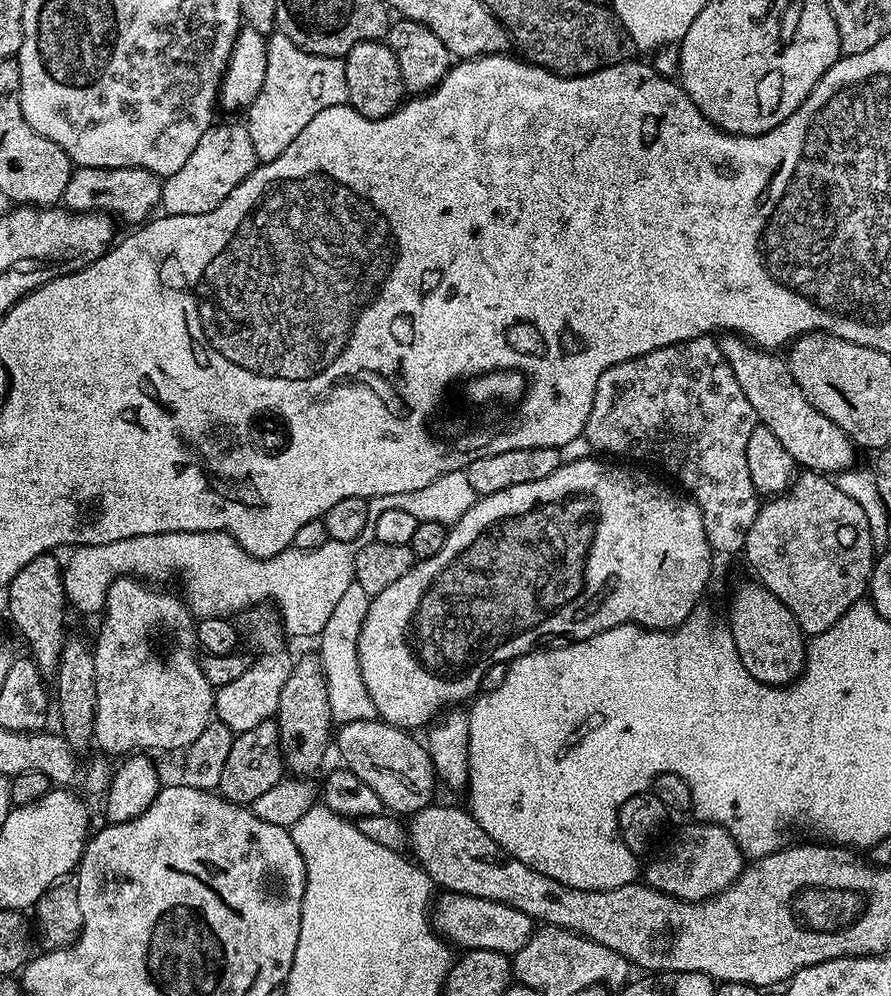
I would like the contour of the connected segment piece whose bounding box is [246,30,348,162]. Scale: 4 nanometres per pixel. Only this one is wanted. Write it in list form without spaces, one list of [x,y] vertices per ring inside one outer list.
[[[278,30],[273,31],[267,37],[267,42],[266,78],[262,78],[262,90],[258,90],[258,98],[254,98],[254,102],[246,110],[246,116],[248,116],[246,127],[250,134],[250,142],[254,142],[254,154],[257,161],[260,162],[278,158],[282,154],[282,150],[286,150],[286,146],[290,146],[290,142],[294,142],[294,138],[298,138],[298,134],[302,134],[306,122],[310,122],[310,118],[314,118],[314,114],[318,114],[323,108],[348,104],[343,59],[310,54],[306,50],[294,46],[294,42],[290,42],[290,38],[286,38],[286,34],[282,34]]]

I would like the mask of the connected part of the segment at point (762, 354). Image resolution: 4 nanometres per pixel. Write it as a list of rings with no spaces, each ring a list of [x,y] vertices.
[[[735,334],[721,335],[718,343],[726,362],[730,362],[730,370],[734,370],[734,378],[738,378],[738,386],[742,386],[742,394],[746,394],[750,406],[754,406],[757,421],[786,446],[786,454],[790,454],[801,469],[839,474],[857,463],[858,449],[851,438],[802,394],[798,382],[794,382],[794,374],[790,374],[787,363],[781,357],[779,360],[775,351],[761,350]]]

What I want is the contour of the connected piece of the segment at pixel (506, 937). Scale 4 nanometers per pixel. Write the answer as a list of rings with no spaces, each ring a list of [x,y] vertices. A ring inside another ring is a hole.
[[[444,892],[441,897],[434,904],[434,927],[449,945],[457,949],[460,947],[460,950],[498,950],[511,958],[518,950],[522,950],[522,946],[526,946],[526,942],[530,942],[534,921],[522,910],[514,910],[514,906],[506,906],[502,902],[457,892]]]

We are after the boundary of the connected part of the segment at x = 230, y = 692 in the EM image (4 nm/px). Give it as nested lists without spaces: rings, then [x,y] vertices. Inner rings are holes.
[[[284,652],[262,653],[249,665],[246,674],[238,678],[238,682],[215,689],[215,719],[226,725],[233,734],[254,730],[254,726],[273,719],[278,710],[278,698],[282,698],[282,686],[286,686],[286,678],[290,678],[293,663],[293,657],[288,657]]]

